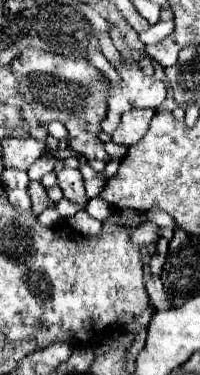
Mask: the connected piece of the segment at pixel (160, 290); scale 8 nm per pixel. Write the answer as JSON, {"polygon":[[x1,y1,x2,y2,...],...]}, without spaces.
{"polygon":[[150,275,150,279,146,281,146,289,148,289,148,295,150,295,150,303,152,303,158,311,170,309,170,301,168,301,168,297,166,297,166,293,164,293,164,287,162,287,160,277]]}

